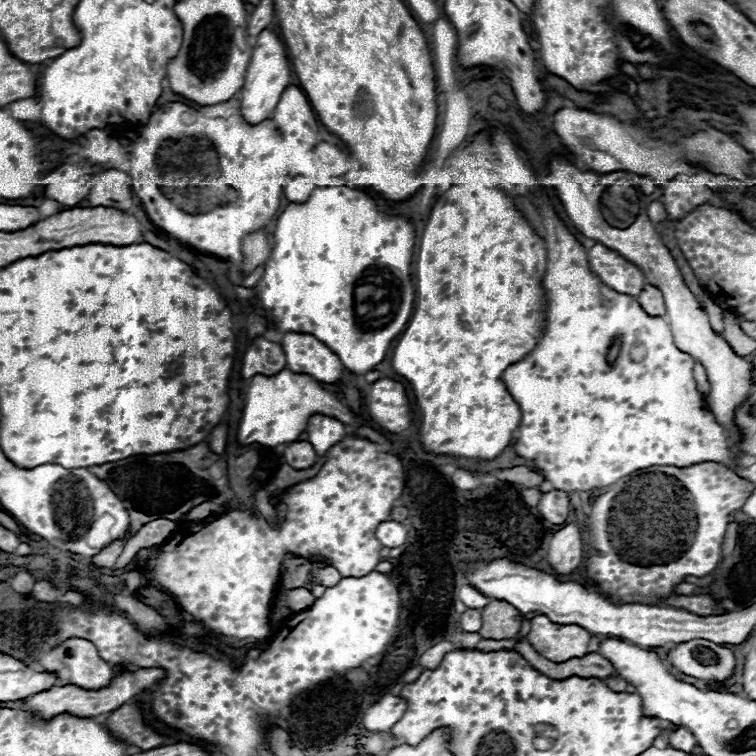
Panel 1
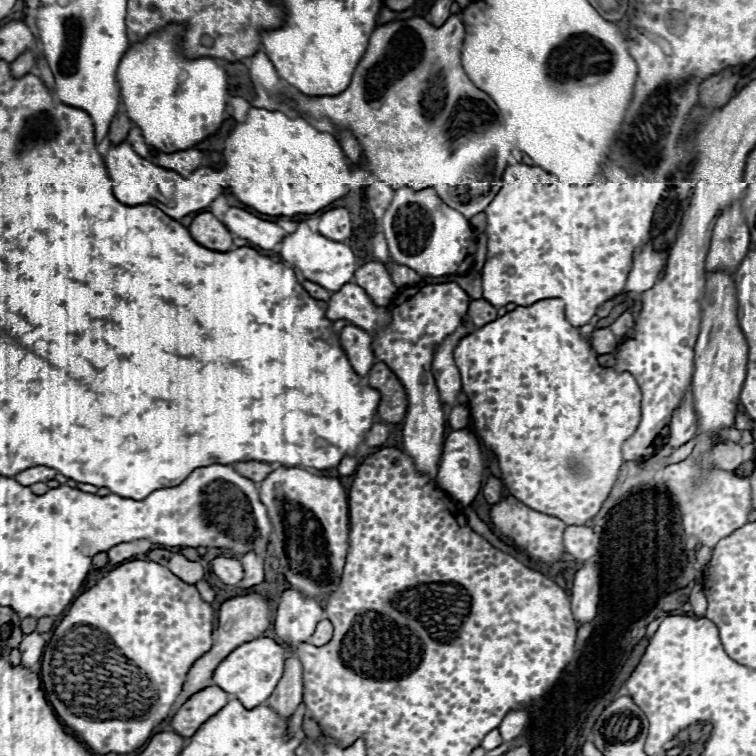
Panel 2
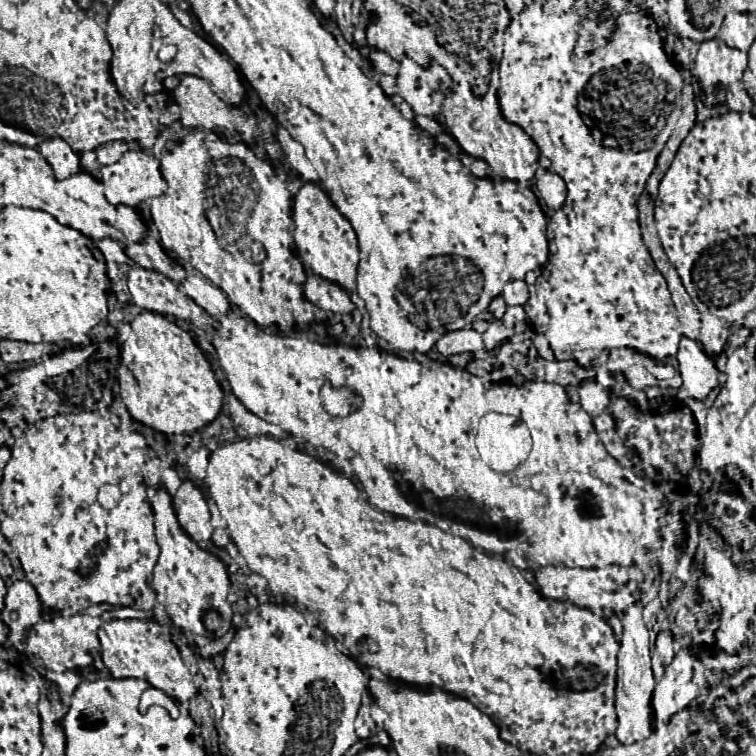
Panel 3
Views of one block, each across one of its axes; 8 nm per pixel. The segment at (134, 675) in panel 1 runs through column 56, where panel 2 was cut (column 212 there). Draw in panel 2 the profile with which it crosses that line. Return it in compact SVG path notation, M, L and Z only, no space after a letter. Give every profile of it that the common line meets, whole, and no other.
M218 686L200 690L172 718L174 732L178 732L184 738L190 738L210 716L214 716L220 708L226 706L228 698L232 696Z

